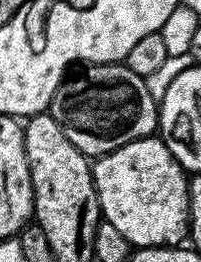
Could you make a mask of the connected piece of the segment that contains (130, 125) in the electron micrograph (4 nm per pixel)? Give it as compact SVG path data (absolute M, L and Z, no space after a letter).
M84 66L75 70L60 100L56 100L48 111L62 126L64 136L80 148L87 156L101 156L129 142L149 138L158 130L158 105L148 94L143 79L133 69L117 66Z

